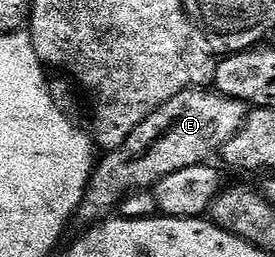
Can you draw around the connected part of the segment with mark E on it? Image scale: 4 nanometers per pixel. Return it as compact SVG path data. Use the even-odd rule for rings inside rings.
M212 87L188 89L175 99L167 99L127 139L118 149L108 150L105 157L96 162L89 186L85 188L83 199L75 214L82 226L92 227L118 212L119 206L130 193L152 190L159 179L167 179L174 171L183 167L206 164L209 156L220 154L221 149L243 127L247 116L244 101L225 97Z

